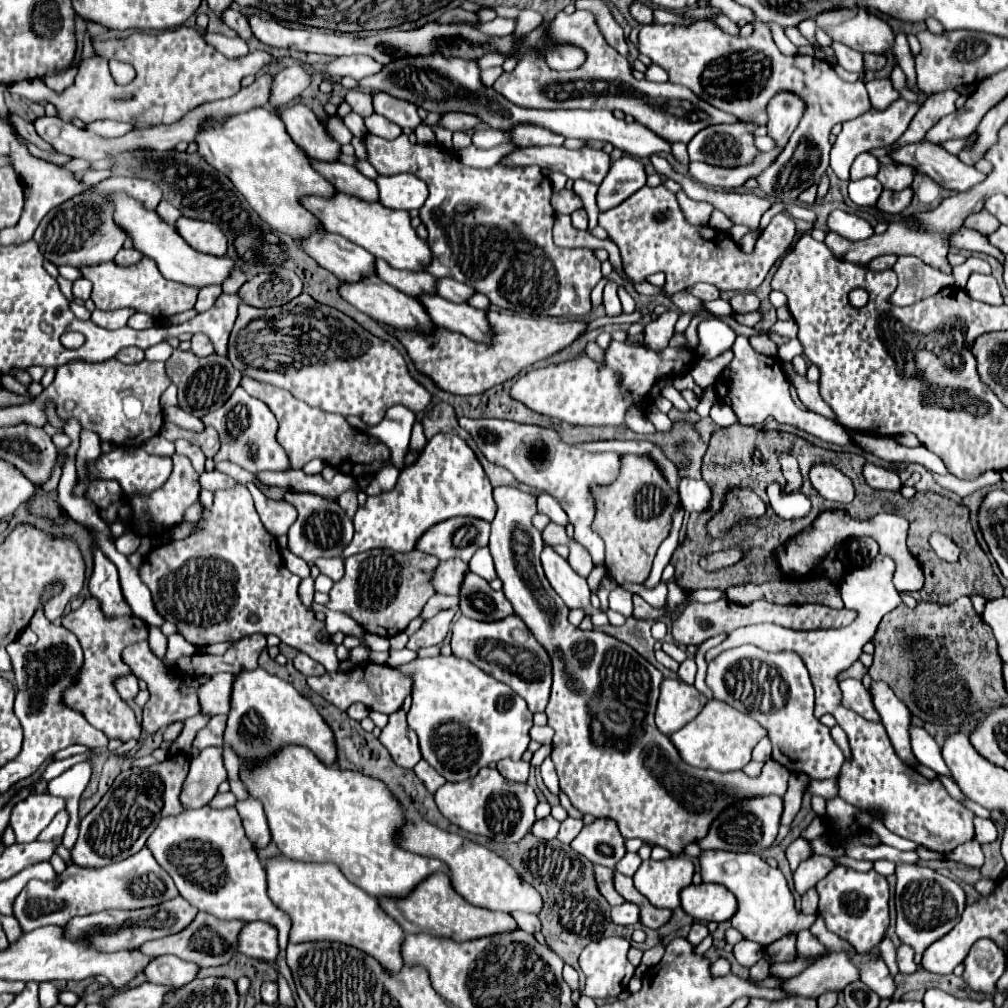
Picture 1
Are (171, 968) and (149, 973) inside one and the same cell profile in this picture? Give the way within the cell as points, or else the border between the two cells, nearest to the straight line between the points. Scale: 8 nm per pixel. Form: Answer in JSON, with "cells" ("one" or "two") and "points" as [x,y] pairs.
{"cells":"one","points":[[166,974]]}

